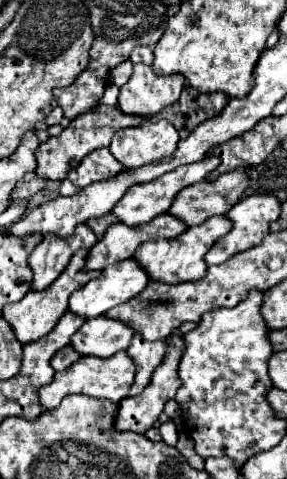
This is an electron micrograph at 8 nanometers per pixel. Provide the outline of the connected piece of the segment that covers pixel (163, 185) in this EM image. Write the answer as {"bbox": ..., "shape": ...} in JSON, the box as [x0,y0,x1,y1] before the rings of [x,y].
{"bbox":[111,156,219,226],"shape":[[[209,156],[209,158],[201,160],[201,162],[193,162],[193,164],[189,164],[189,166],[177,168],[177,170],[169,172],[169,174],[163,174],[163,176],[151,180],[151,182],[135,184],[135,186],[131,186],[131,188],[125,192],[125,196],[119,200],[119,204],[115,204],[115,208],[113,208],[111,212],[113,212],[113,216],[115,216],[119,222],[123,222],[123,224],[127,224],[127,226],[145,224],[145,222],[153,220],[155,216],[165,214],[165,212],[169,210],[169,206],[171,206],[171,202],[173,202],[173,198],[175,198],[175,194],[177,194],[181,188],[191,186],[191,184],[195,184],[195,182],[201,182],[201,180],[203,180],[211,170],[215,170],[217,166],[219,166],[219,160],[213,158],[213,156]]]}

